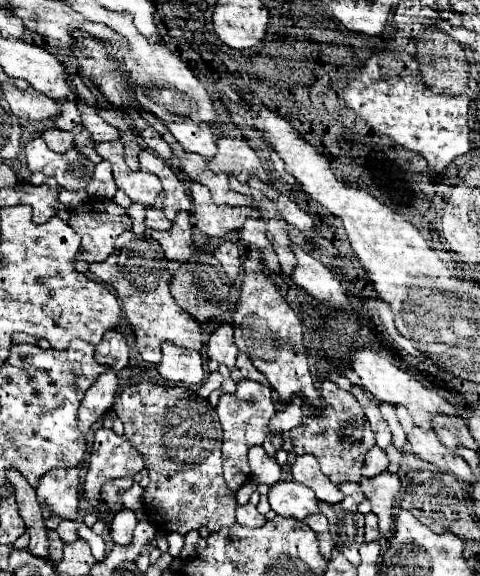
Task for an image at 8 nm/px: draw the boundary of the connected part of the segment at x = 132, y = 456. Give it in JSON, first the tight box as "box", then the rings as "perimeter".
{"box":[83,429,143,511],"perimeter":[[[99,429],[95,433],[93,439],[93,447],[91,447],[91,455],[89,455],[89,467],[87,467],[87,475],[85,475],[85,483],[83,483],[83,501],[93,507],[95,511],[103,507],[101,501],[101,487],[111,481],[111,479],[119,479],[119,477],[133,477],[135,473],[139,473],[143,469],[143,459],[141,455],[135,451],[135,447],[131,447],[131,443],[127,443],[127,439],[123,435],[115,435],[111,429]]]}

